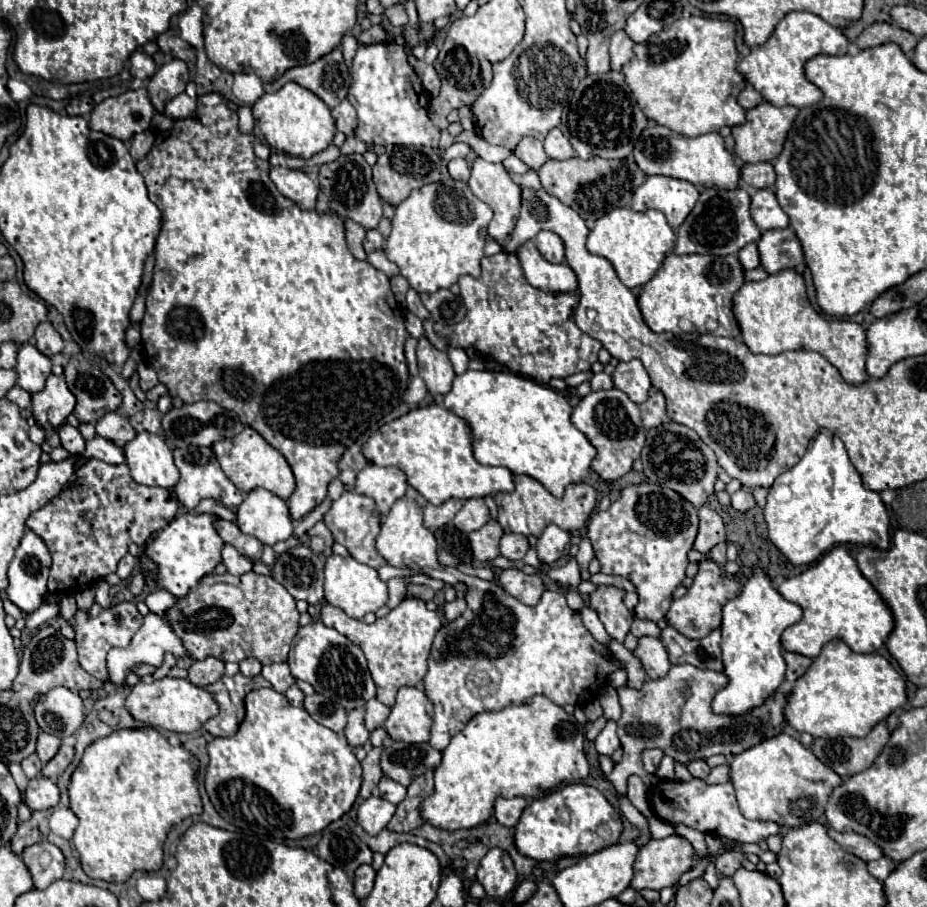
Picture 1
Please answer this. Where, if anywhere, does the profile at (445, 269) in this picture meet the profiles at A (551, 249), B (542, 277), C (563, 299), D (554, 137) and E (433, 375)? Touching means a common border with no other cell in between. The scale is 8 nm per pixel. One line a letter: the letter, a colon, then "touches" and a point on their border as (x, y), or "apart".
A: apart
B: apart
C: touches (470, 274)
D: apart
E: apart

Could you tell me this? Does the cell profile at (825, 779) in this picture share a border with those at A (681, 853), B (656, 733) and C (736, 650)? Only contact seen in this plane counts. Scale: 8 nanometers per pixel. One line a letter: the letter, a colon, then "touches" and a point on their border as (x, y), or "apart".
A: apart
B: touches (756, 744)
C: apart

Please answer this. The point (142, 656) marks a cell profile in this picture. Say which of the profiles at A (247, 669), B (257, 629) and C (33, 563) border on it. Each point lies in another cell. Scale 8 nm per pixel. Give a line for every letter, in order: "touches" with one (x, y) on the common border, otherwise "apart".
A: apart
B: touches (176, 634)
C: apart

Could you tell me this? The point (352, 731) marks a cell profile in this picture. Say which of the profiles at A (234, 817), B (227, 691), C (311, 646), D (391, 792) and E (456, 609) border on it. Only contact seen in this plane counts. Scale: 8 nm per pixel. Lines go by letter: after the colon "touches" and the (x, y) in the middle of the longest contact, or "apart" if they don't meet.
A: touches (347, 740)
B: apart
C: touches (355, 708)
D: apart
E: apart

